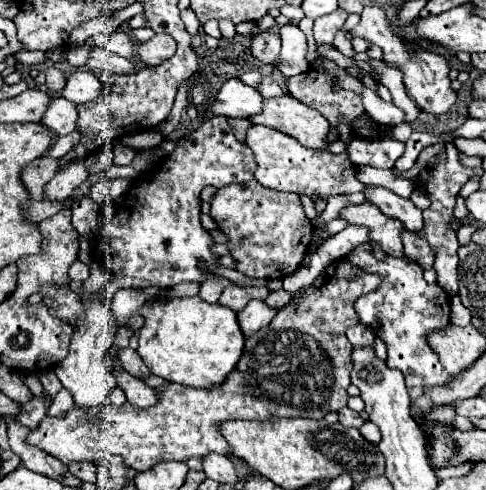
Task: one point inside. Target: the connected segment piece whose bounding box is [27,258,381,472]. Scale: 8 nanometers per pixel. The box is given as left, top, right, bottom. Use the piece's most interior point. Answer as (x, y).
(299, 365)

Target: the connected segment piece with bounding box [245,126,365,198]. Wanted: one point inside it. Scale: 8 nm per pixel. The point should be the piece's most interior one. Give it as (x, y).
(283, 164)

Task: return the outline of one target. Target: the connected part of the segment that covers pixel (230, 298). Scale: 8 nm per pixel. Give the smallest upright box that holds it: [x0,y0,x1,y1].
[219,286,269,312]

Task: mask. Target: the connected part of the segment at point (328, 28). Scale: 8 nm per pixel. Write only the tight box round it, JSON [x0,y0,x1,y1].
[313,8,347,44]

